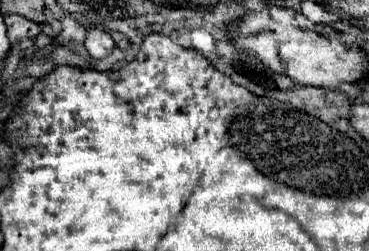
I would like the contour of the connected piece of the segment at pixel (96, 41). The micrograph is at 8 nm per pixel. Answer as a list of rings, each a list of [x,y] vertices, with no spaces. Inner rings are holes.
[[[90,28],[90,30],[86,32],[86,42],[84,42],[84,46],[86,46],[86,50],[88,50],[88,54],[90,54],[92,58],[100,60],[100,58],[106,58],[108,54],[112,54],[112,50],[114,50],[116,44],[114,44],[112,36],[110,36],[106,30]]]

